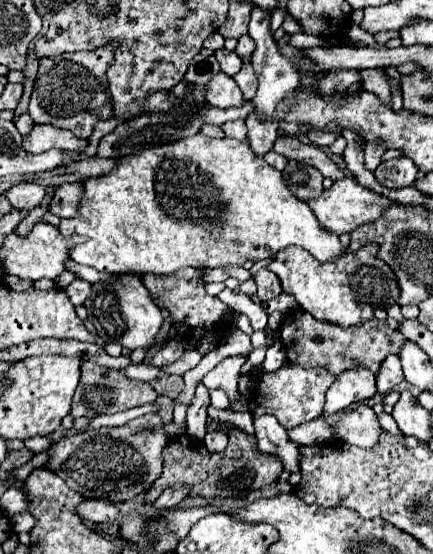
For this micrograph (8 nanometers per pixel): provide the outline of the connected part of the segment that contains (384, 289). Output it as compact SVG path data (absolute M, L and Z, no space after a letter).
M369 243L361 251L345 251L341 257L337 257L337 261L319 263L309 253L305 253L305 249L289 247L279 251L267 269L279 277L283 293L293 295L301 309L309 311L319 321L351 327L373 317L377 307L395 303L399 295L391 267L377 259L377 251L379 247Z

